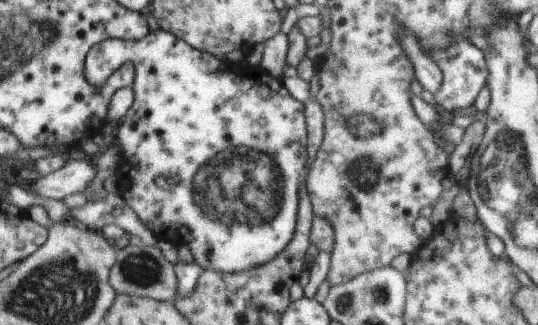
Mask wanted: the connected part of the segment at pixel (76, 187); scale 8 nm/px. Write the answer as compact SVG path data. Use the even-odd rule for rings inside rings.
M85 159L67 161L67 165L54 171L47 177L40 177L32 183L32 189L47 199L65 199L67 195L79 193L82 195L85 189L95 181L98 165L93 165Z

